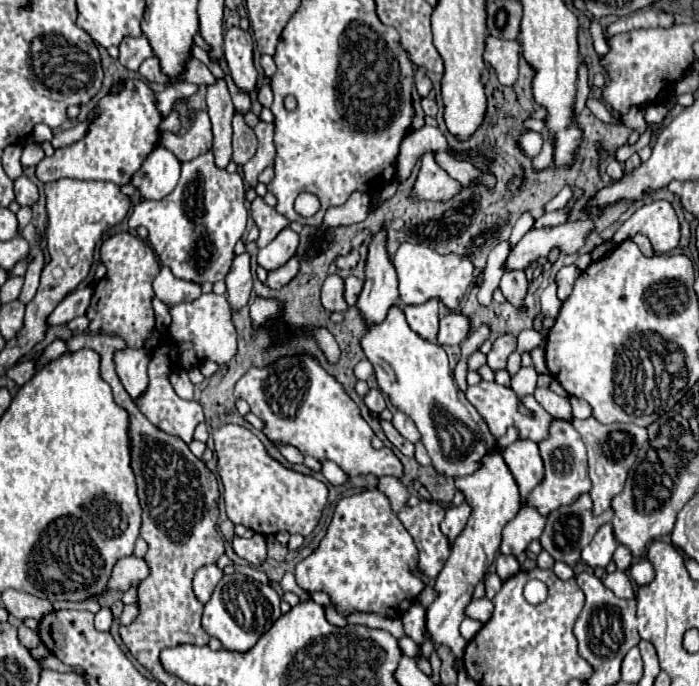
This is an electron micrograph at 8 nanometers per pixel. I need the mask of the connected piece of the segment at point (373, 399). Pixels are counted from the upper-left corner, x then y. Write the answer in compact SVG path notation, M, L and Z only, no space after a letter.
M371 388L371 390L365 394L363 400L365 400L367 408L373 410L373 412L383 412L383 410L385 410L385 398L383 398L381 390L377 390L377 388Z

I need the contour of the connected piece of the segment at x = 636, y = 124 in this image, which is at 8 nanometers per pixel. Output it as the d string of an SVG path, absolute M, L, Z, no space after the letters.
M631 106L627 114L619 116L619 120L621 120L621 124L625 124L627 128L637 130L639 134L645 132L645 126L647 126L647 122L645 122L645 110L639 108L639 106Z

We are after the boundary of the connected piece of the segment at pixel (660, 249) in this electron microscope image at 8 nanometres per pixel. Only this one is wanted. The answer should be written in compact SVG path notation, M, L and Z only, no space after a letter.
M667 200L645 202L637 212L615 232L613 242L621 244L635 234L649 238L655 254L665 254L679 244L679 220Z

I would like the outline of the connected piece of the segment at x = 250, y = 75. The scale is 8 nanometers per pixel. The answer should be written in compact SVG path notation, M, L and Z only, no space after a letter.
M231 28L225 34L225 60L231 70L231 78L241 92L255 92L257 70L253 64L253 38L241 28Z

